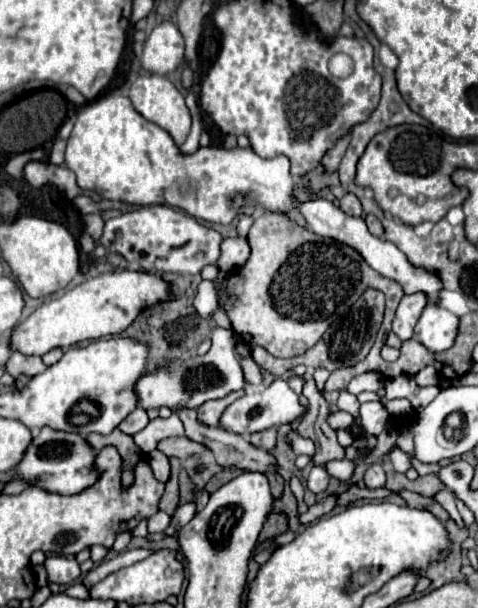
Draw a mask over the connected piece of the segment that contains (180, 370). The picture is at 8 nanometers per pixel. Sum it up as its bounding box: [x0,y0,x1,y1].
[136,326,246,410]

